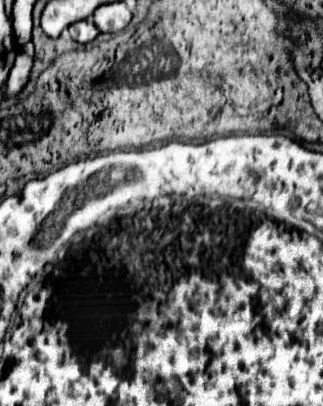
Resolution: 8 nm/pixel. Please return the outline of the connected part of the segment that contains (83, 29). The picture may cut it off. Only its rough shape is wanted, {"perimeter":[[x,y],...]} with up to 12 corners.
{"perimeter":[[90,20],[68,28],[72,40],[88,44],[100,34]]}

